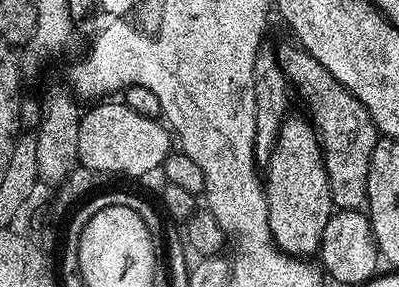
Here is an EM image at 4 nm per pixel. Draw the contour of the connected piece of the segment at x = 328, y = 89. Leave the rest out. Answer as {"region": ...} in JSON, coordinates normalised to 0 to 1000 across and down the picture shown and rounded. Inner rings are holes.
{"region":[[[762,174],[767,206],[767,328],[759,355],[772,355],[782,394],[777,422],[794,484],[802,488],[802,530],[812,540],[812,585],[822,606],[822,641],[832,676],[835,725],[855,735],[890,735],[915,718],[922,676],[917,631],[927,603],[927,547],[947,460],[927,394],[835,261]]]}

